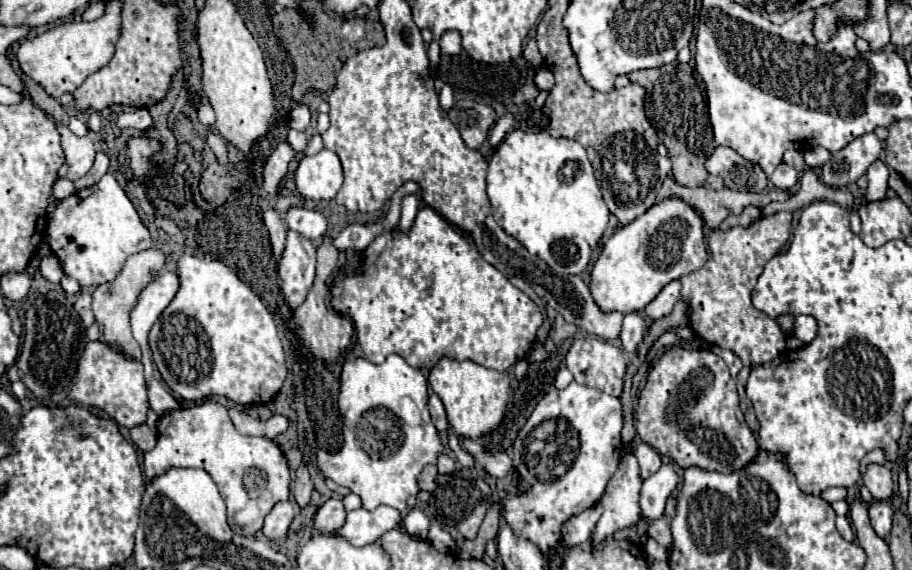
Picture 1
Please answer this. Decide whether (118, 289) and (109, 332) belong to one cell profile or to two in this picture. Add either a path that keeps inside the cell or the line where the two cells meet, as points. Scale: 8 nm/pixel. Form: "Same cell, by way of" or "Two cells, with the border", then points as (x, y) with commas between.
Same cell, by way of (119, 312)

